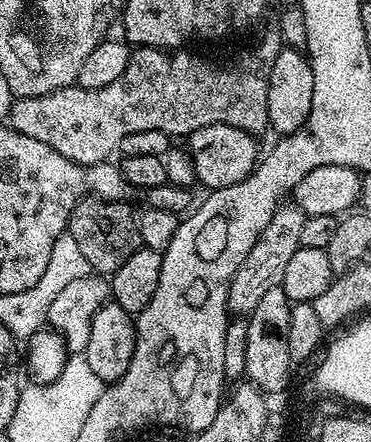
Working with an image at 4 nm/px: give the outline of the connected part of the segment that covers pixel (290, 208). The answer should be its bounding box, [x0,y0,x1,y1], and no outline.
[228,204,308,316]

